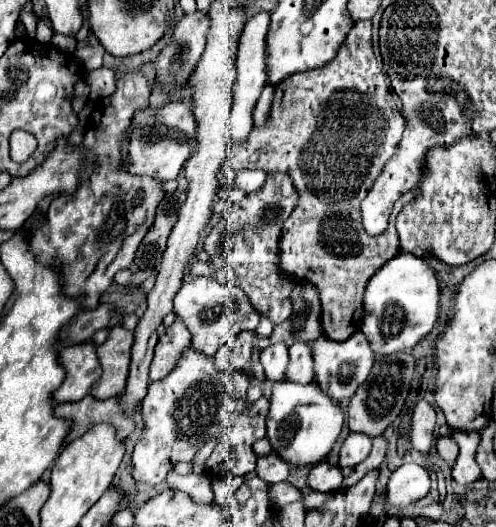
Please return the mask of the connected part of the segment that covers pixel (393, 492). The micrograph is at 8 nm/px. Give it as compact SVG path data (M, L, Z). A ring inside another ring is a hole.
M407 463L393 471L387 483L387 501L395 509L403 509L411 501L425 497L431 489L431 475L425 467Z

